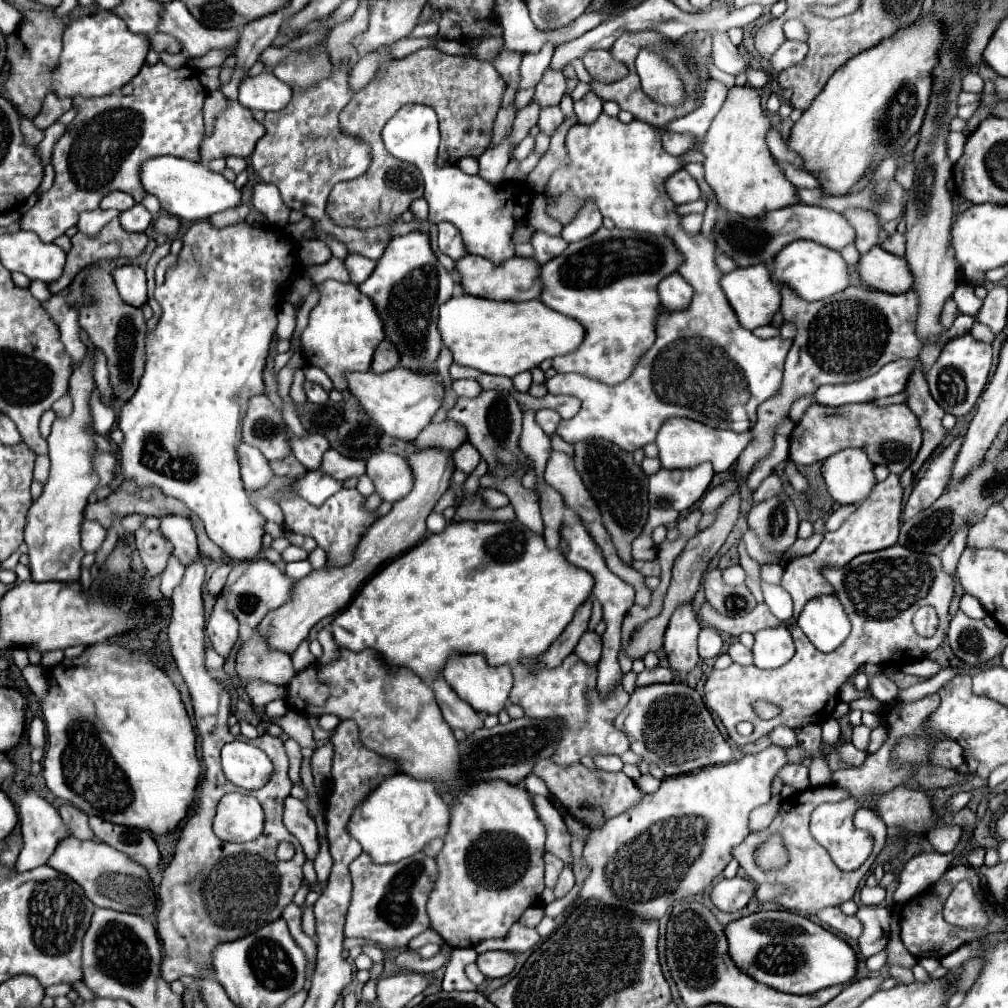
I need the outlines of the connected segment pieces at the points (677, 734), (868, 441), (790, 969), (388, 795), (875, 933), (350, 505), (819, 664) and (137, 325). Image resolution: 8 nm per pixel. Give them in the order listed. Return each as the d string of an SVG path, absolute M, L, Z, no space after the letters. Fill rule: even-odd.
M670 682L636 688L626 710L628 716L624 722L624 732L630 740L630 750L640 758L658 764L668 778L714 764L728 764L734 760L732 748L716 728L710 712L702 702L702 696L686 684Z
M812 402L790 434L790 460L796 464L814 464L824 462L844 448L862 448L870 462L884 464L890 472L902 474L916 458L920 442L922 432L918 428L918 420L906 408L906 404L878 406L868 402L830 408Z
M756 912L730 922L724 932L734 964L756 982L774 990L788 994L814 994L826 986L848 984L856 974L854 950L836 934L794 912Z
M394 774L370 792L358 808L354 808L348 822L348 832L360 842L362 850L374 864L390 864L414 856L432 838L444 838L448 832L448 822L448 804L436 794L432 782L414 780L408 774Z
M860 906L856 916L864 924L864 932L858 940L858 946L860 946L862 958L866 960L884 950L888 936L890 936L890 916L892 914L884 906Z
M342 488L334 496L330 496L322 506L312 506L302 498L292 498L288 502L282 502L280 508L284 512L286 526L304 536L312 536L320 548L326 550L330 564L346 564L352 558L352 552L364 534L364 530L376 520L372 512L366 512L362 508L364 496L358 490L346 490Z
M894 544L886 550L860 554L840 568L824 566L822 574L826 574L826 580L834 586L836 596L852 622L850 636L834 652L824 654L816 650L804 636L804 632L794 626L790 628L790 632L792 638L796 638L796 654L788 664L776 670L760 670L756 666L732 664L726 670L710 672L704 684L704 702L710 712L720 716L734 744L744 746L756 742L758 738L766 736L770 728L776 726L802 728L806 724L822 724L832 716L832 710L838 704L838 688L856 670L860 670L860 666L868 662L902 666L910 660L916 662L928 656L940 646L950 622L948 606L954 596L956 580L942 572L938 556L926 556L920 552L912 552L906 546ZM926 604L934 606L938 610L938 616L944 616L944 622L940 622L940 628L932 638L922 638L914 634L912 626L914 612ZM718 696L730 696L730 700L718 700ZM758 700L778 706L780 714L770 720L762 720L754 710L754 704ZM742 720L750 720L754 724L752 736L744 738L736 732L736 724Z
M90 270L88 276L88 294L90 300L86 306L80 308L80 326L88 332L88 338L94 346L98 346L108 358L110 370L110 386L114 390L112 398L130 400L138 388L138 382L144 372L146 350L144 350L144 336L146 336L146 320L140 308L134 308L120 300L114 280L106 270Z

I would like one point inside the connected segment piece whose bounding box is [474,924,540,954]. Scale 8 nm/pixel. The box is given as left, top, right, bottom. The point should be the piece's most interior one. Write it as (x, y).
(519, 939)

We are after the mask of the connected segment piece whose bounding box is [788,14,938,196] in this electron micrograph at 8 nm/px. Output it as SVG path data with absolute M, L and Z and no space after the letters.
M928 14L890 40L850 58L830 76L824 90L794 124L788 142L790 150L804 158L806 170L826 180L824 194L844 194L872 164L890 156L920 130L930 102L930 68L936 62L938 24L930 24Z

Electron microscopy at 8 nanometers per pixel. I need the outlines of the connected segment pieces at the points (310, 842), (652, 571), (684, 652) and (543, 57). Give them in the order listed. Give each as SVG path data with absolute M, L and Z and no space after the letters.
M292 796L286 798L284 802L284 826L294 834L308 858L316 858L320 844L318 844L318 834L316 834L316 824L312 816L308 814L308 808L302 800L296 800Z
M632 560L631 567L640 572L642 576L660 576L660 564L656 560L652 560L652 562Z
M682 604L670 618L664 636L664 654L668 666L674 672L686 674L700 664L700 656L696 650L696 638L700 628L702 626L696 612L692 610L692 604Z
M544 44L538 52L528 52L520 66L520 88L534 88L542 78L544 70L550 66L550 56L554 54L554 44Z

